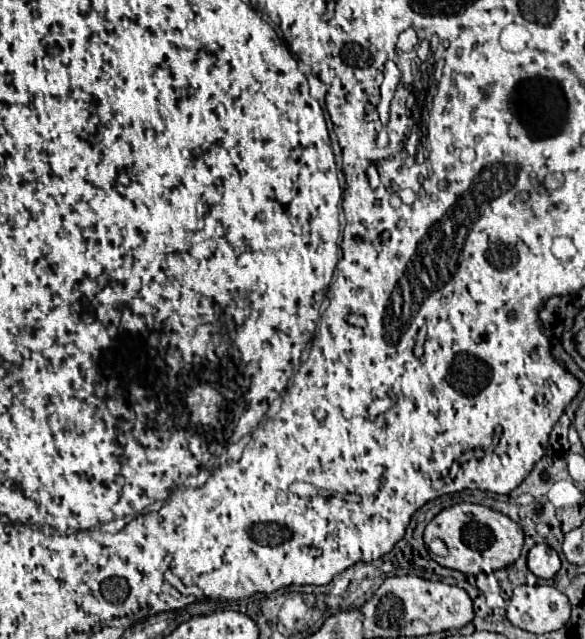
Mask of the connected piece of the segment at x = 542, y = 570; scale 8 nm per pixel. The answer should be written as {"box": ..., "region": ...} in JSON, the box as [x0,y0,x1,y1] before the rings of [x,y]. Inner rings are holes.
{"box":[528,543,560,579],"region":[[[546,543],[534,545],[528,551],[528,569],[542,579],[550,579],[560,569],[560,557],[554,549],[550,549]]]}

